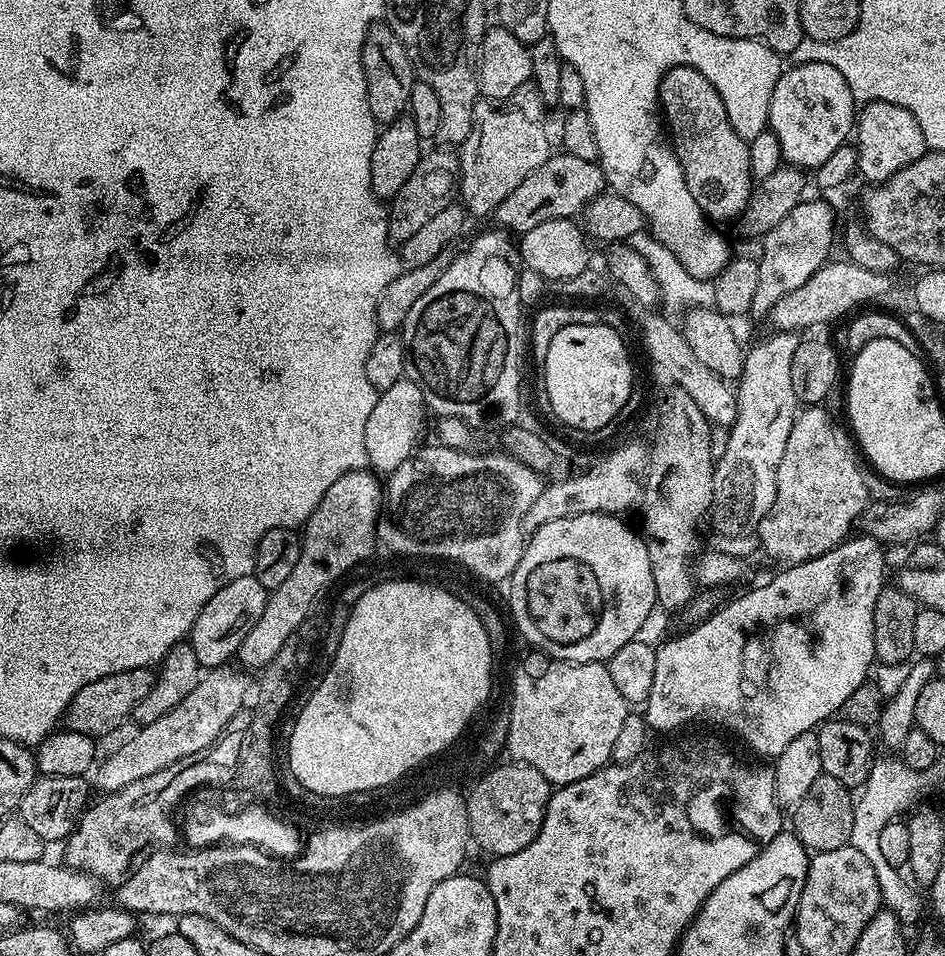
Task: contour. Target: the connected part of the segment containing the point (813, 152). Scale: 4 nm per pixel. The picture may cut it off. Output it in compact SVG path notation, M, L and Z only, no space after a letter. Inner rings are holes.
M826 62L792 64L789 69L789 72L788 69L781 71L774 86L774 94L770 98L768 128L778 138L778 146L782 148L785 165L801 170L822 168L826 158L830 158L849 143L854 132L854 121L858 115L858 102L850 94L846 78L842 78L842 74L834 70L834 66L826 66Z

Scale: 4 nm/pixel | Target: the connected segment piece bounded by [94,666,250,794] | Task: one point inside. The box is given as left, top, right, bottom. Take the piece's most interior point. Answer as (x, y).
(204, 715)

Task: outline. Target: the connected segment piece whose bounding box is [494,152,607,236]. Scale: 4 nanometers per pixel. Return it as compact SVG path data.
M565 152L553 153L513 194L503 199L495 210L494 220L497 220L499 227L521 236L541 222L575 217L588 203L603 193L606 187L604 171L597 161Z

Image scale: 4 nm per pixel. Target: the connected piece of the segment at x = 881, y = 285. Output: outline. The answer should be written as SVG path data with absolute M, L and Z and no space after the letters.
M847 259L823 264L816 273L803 286L798 286L798 290L790 290L778 306L770 314L772 328L777 332L799 333L800 328L812 328L815 324L828 324L831 320L836 320L839 316L847 317L855 304L868 306L871 300L876 300L879 296L884 296L888 292L889 277L883 272L866 270L862 266L853 264Z

